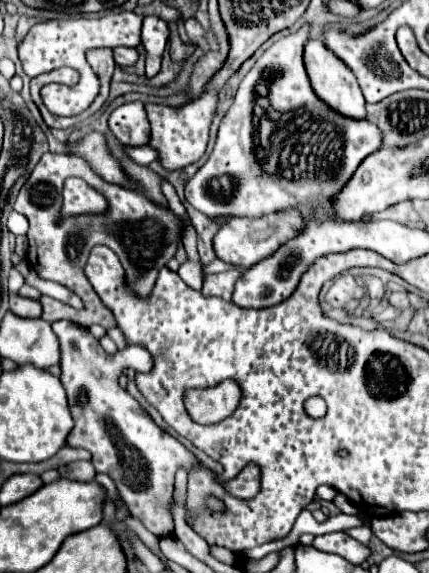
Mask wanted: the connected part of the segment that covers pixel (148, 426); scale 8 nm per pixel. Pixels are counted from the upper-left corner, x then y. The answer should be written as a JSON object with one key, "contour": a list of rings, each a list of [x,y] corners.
{"contour":[[[55,321],[53,331],[59,339],[59,349],[61,349],[61,361],[59,361],[61,377],[59,379],[67,391],[69,409],[75,419],[75,427],[67,437],[67,445],[83,447],[93,455],[91,461],[93,461],[93,467],[97,469],[97,473],[109,473],[113,477],[131,515],[137,517],[153,535],[157,535],[157,537],[173,535],[173,523],[171,523],[167,505],[173,495],[175,473],[179,467],[185,467],[187,471],[191,471],[199,461],[175,437],[171,437],[167,431],[163,431],[159,425],[155,425],[155,421],[149,417],[149,413],[119,385],[119,375],[125,369],[135,366],[135,363],[138,372],[149,372],[153,366],[151,353],[139,345],[135,345],[135,347],[131,345],[125,351],[107,355],[103,351],[103,347],[99,345],[99,341],[89,333],[89,329],[85,329],[81,325],[73,325],[71,321]]]}

